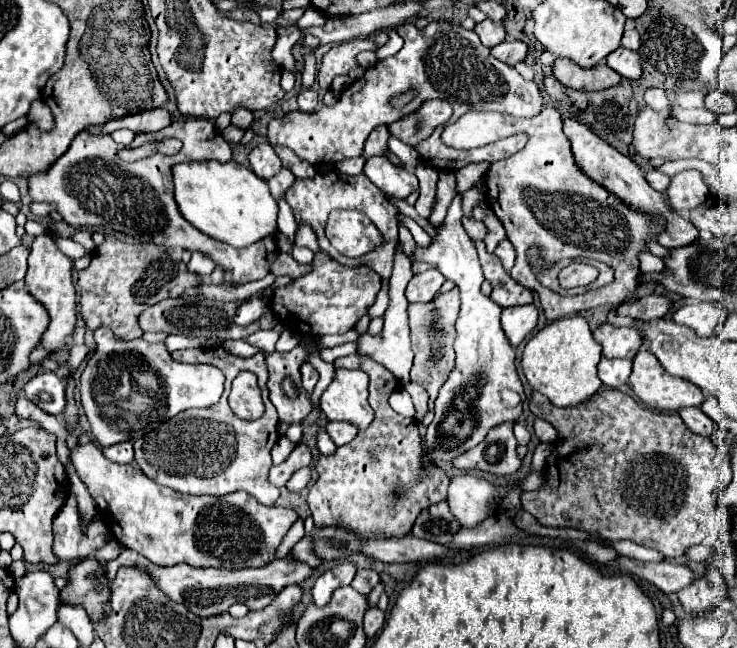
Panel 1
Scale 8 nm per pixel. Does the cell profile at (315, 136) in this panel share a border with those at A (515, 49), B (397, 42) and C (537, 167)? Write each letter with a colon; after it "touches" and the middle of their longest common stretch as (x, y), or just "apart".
A: touches (499, 59)
B: touches (399, 50)
C: touches (499, 111)

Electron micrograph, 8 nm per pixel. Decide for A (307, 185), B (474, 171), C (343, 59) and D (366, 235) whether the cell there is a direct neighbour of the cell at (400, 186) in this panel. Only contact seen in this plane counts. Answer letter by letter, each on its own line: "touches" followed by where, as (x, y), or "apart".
A: touches (373, 183)
B: apart
C: apart
D: apart

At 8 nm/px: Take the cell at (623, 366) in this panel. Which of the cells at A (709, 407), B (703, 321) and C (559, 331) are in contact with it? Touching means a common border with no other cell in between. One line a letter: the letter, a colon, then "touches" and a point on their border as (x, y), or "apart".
A: apart
B: apart
C: touches (598, 373)

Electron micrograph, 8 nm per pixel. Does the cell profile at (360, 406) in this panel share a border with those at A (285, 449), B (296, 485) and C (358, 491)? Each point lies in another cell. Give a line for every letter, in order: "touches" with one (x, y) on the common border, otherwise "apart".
A: apart
B: apart
C: touches (367, 389)

